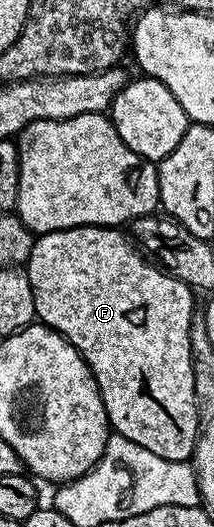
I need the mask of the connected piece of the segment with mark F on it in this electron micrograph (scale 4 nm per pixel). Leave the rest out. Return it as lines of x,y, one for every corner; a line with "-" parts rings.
81,225
80,227
41,234
35,240
32,255
26,260
24,266
28,275
28,283
32,283
34,311
41,324
54,329
61,337
67,337
72,343
72,347
76,347
78,354
88,363
88,367
98,384
98,390
110,420
111,430
117,436
132,439
132,443
140,443
140,447
152,451
152,455
160,455
160,459
190,461
193,458
194,445
197,443
198,437
198,407
194,398
193,357
190,350
190,329
196,324
196,317
194,317
196,293
189,285
173,277
165,268
147,260
137,244
127,234
126,238
122,232
123,230
118,227

